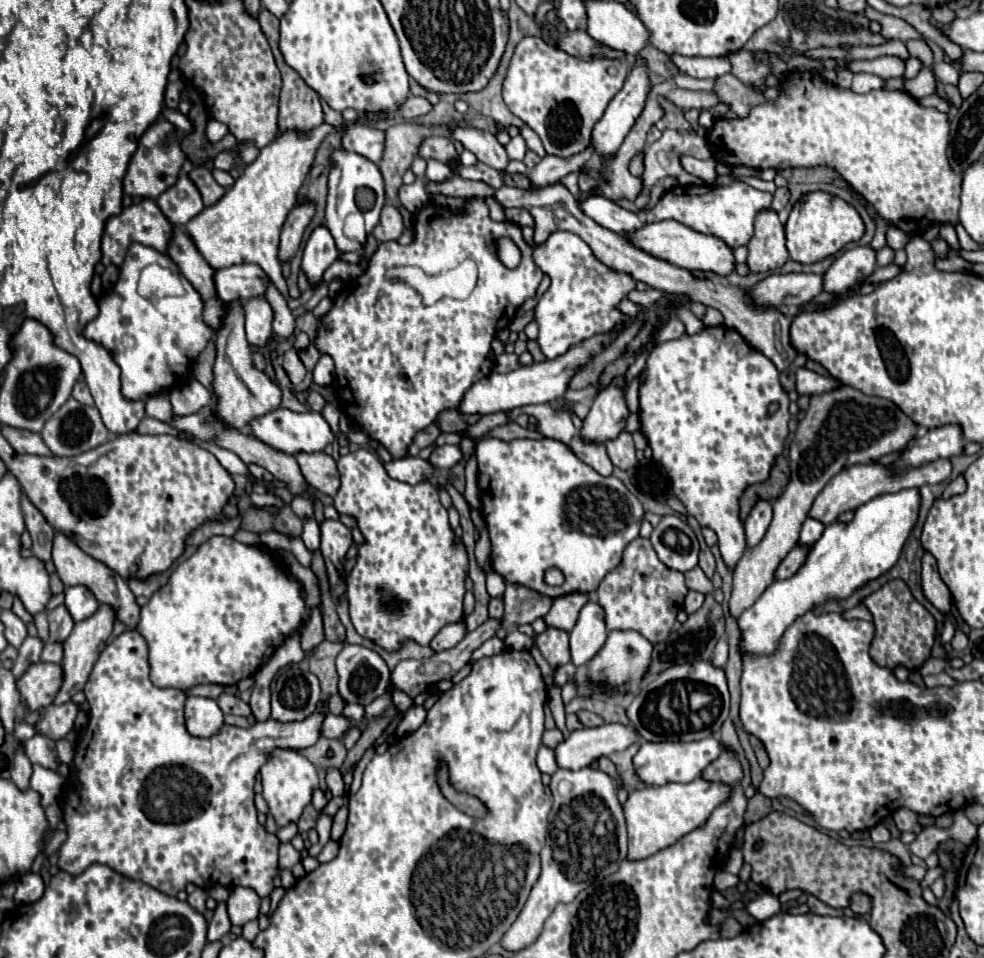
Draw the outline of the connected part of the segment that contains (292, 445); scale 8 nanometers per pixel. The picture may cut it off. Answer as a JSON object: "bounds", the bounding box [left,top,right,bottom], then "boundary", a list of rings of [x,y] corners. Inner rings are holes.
{"bounds":[251,409,333,455],"boundary":[[[275,409],[271,413],[265,413],[263,417],[255,417],[251,423],[251,433],[253,437],[257,437],[259,441],[267,443],[269,447],[273,447],[275,451],[287,453],[287,455],[297,455],[297,453],[315,453],[315,451],[323,451],[331,441],[333,441],[333,433],[327,425],[327,421],[323,419],[321,413],[295,413],[289,409]]]}

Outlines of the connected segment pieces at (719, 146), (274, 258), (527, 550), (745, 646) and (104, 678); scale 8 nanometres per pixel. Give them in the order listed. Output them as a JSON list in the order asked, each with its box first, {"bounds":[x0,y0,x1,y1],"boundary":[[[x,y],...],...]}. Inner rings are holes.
[{"bounds":[711,73,962,235],"boundary":[[[791,73],[783,79],[783,93],[773,103],[751,109],[747,119],[717,119],[711,129],[713,155],[727,165],[747,165],[755,169],[817,167],[829,165],[853,185],[879,211],[883,219],[907,235],[921,235],[931,223],[957,223],[962,176],[951,171],[947,161],[949,119],[945,113],[921,107],[905,91],[871,91],[857,95],[851,89],[827,85],[817,73]]]},{"bounds":[185,123,343,309],"boundary":[[[321,123],[319,127],[309,131],[281,131],[267,147],[259,151],[257,159],[243,169],[243,175],[235,179],[235,183],[215,205],[205,207],[197,217],[193,217],[185,225],[187,235],[213,269],[225,269],[237,263],[257,263],[271,277],[273,285],[287,299],[287,305],[291,309],[297,309],[309,301],[313,296],[312,287],[303,292],[298,299],[289,297],[287,293],[287,283],[281,273],[279,261],[279,235],[291,207],[297,201],[299,187],[303,185],[311,169],[319,145],[325,141],[329,133],[341,129],[343,125],[333,127],[329,123]]]},{"bounds":[477,439,643,597],"boundary":[[[483,439],[479,441],[477,445],[477,461],[479,461],[479,491],[481,491],[481,501],[483,501],[483,519],[487,523],[487,529],[491,533],[491,543],[493,543],[493,551],[491,551],[491,563],[493,563],[493,569],[507,581],[507,583],[519,583],[519,585],[525,585],[529,589],[535,589],[543,595],[549,595],[549,597],[561,597],[561,595],[567,595],[571,591],[595,591],[599,587],[599,583],[603,581],[603,577],[615,569],[621,561],[621,555],[623,555],[623,549],[639,537],[639,527],[641,527],[641,521],[643,521],[643,505],[639,503],[639,499],[623,485],[623,481],[619,481],[617,477],[603,477],[599,475],[595,469],[591,469],[589,465],[585,465],[583,461],[579,461],[575,457],[575,453],[571,453],[571,449],[561,443],[561,441],[555,441],[555,439],[515,439],[515,441],[499,441],[499,439]],[[547,569],[559,569],[563,575],[565,575],[565,583],[559,585],[559,587],[551,587],[543,581],[543,573]]]},{"bounds":[741,489,919,653],"boundary":[[[903,489],[867,501],[855,511],[855,517],[849,523],[835,521],[827,525],[821,539],[811,547],[803,567],[789,579],[773,581],[773,585],[769,585],[765,593],[741,613],[741,653],[773,653],[785,629],[797,617],[813,609],[813,605],[825,603],[827,599],[849,597],[867,581],[889,571],[897,563],[907,537],[917,525],[919,507],[919,489]]]},{"bounds":[59,629,325,897],"boundary":[[[129,629],[125,633],[121,633],[113,643],[109,643],[97,663],[93,665],[93,671],[85,683],[85,697],[89,703],[88,721],[95,721],[95,735],[85,735],[81,737],[79,743],[75,743],[75,761],[73,761],[73,777],[81,783],[79,787],[79,801],[75,801],[75,791],[69,791],[69,795],[63,801],[63,815],[67,821],[67,841],[61,845],[59,849],[59,869],[71,873],[71,875],[79,875],[83,873],[89,865],[93,863],[101,863],[111,867],[113,871],[121,873],[127,879],[139,879],[151,887],[155,887],[161,893],[167,895],[177,895],[181,889],[185,889],[187,883],[195,883],[203,889],[211,887],[211,885],[223,885],[223,887],[251,887],[255,889],[255,893],[259,897],[265,897],[273,891],[273,877],[277,873],[277,851],[279,851],[279,839],[271,833],[265,831],[265,827],[259,825],[257,815],[255,815],[255,805],[253,805],[253,781],[257,771],[261,769],[261,765],[265,765],[265,761],[269,759],[273,749],[291,749],[291,751],[301,751],[307,749],[311,745],[315,745],[321,737],[321,723],[325,719],[325,703],[319,703],[319,709],[315,709],[315,713],[311,713],[311,717],[307,717],[307,721],[293,721],[293,723],[279,723],[273,719],[267,721],[257,721],[255,725],[241,729],[235,725],[223,725],[219,733],[215,733],[211,739],[201,739],[201,737],[191,737],[185,729],[185,719],[183,719],[183,703],[185,703],[185,693],[179,689],[161,689],[155,687],[149,679],[149,663],[147,663],[147,643],[143,641],[143,637],[135,631]]]}]

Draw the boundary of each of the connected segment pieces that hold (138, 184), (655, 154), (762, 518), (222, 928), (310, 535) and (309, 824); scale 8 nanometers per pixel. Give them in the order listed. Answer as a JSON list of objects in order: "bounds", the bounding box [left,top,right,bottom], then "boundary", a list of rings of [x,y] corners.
[{"bounds":[123,121,185,199],"boundary":[[[157,121],[153,123],[145,135],[139,141],[139,147],[135,151],[135,155],[129,161],[129,169],[127,175],[123,179],[123,191],[131,197],[147,197],[147,199],[157,199],[163,191],[167,191],[171,185],[175,185],[181,165],[185,161],[185,155],[179,147],[177,141],[171,141],[167,145],[163,145],[163,139],[167,133],[173,131],[173,125],[169,121]]]},{"bounds":[634,129,707,208],"boundary":[[[665,129],[663,137],[649,145],[645,149],[645,171],[643,171],[643,187],[634,203],[639,208],[643,208],[648,202],[651,187],[661,181],[667,175],[673,175],[681,181],[681,185],[699,185],[699,177],[691,177],[683,167],[681,167],[681,157],[685,153],[707,159],[707,141],[695,133],[681,133],[681,131],[671,131]]]},{"bounds":[745,501,773,547],"boundary":[[[759,501],[749,519],[745,521],[745,535],[747,535],[747,547],[755,547],[767,533],[767,527],[771,523],[771,517],[773,517],[773,509],[771,509],[771,503],[769,501]]]},{"bounds":[207,903,231,941],"boundary":[[[217,903],[215,915],[209,923],[209,931],[207,931],[207,941],[219,941],[225,933],[229,933],[231,929],[231,921],[227,915],[227,905],[225,903]]]},{"bounds":[301,517,319,551],"boundary":[[[305,517],[303,519],[303,533],[301,539],[305,543],[305,547],[309,551],[319,549],[319,523],[315,521],[315,517]]]},{"bounds":[297,807,319,833],"boundary":[[[307,807],[307,809],[303,811],[303,815],[301,815],[301,819],[297,821],[299,833],[305,833],[305,831],[313,829],[315,823],[317,823],[317,817],[319,817],[319,813],[315,811],[315,807]]]}]

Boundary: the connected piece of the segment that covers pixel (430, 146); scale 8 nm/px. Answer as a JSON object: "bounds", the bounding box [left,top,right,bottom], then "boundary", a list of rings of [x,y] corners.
{"bounds":[419,137,459,163],"boundary":[[[429,137],[421,143],[419,155],[423,159],[437,159],[443,163],[457,163],[459,155],[453,147],[453,141],[447,137]]]}

